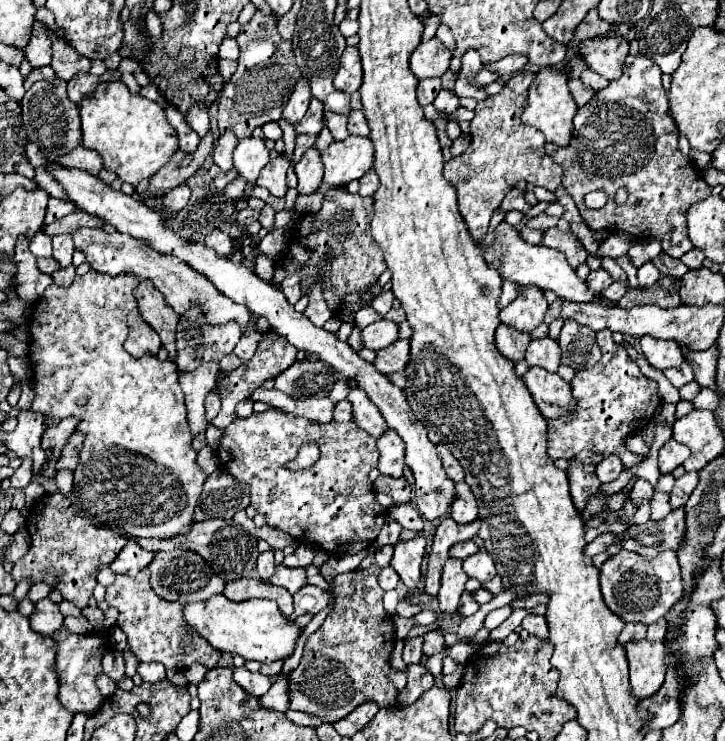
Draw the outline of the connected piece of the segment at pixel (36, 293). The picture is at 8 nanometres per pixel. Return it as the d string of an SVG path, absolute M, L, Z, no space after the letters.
M20 237L16 243L14 263L18 267L18 279L20 279L18 297L38 301L44 295L44 291L52 285L52 277L38 271L36 257L30 253L28 239L24 239L24 237Z

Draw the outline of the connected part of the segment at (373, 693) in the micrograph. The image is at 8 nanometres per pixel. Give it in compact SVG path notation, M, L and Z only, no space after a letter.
M372 565L368 569L334 577L334 611L326 617L324 625L308 637L302 661L290 675L290 709L318 715L328 723L336 723L366 701L374 701L378 707L390 707L396 703L398 689L388 677L390 653L396 637L392 617L382 607L384 591L378 585L378 573L380 567Z

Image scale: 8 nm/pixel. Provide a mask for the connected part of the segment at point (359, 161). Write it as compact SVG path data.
M346 137L344 141L334 141L328 149L322 151L322 163L324 163L324 183L332 187L346 187L350 181L362 179L374 163L374 147L368 137Z

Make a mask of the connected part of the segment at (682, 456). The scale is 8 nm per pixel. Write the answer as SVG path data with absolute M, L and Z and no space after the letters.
M670 439L662 449L660 449L660 455L658 455L658 465L660 465L660 471L662 473L672 473L676 467L680 467L686 459L688 459L690 451L688 447L680 445L678 441Z

